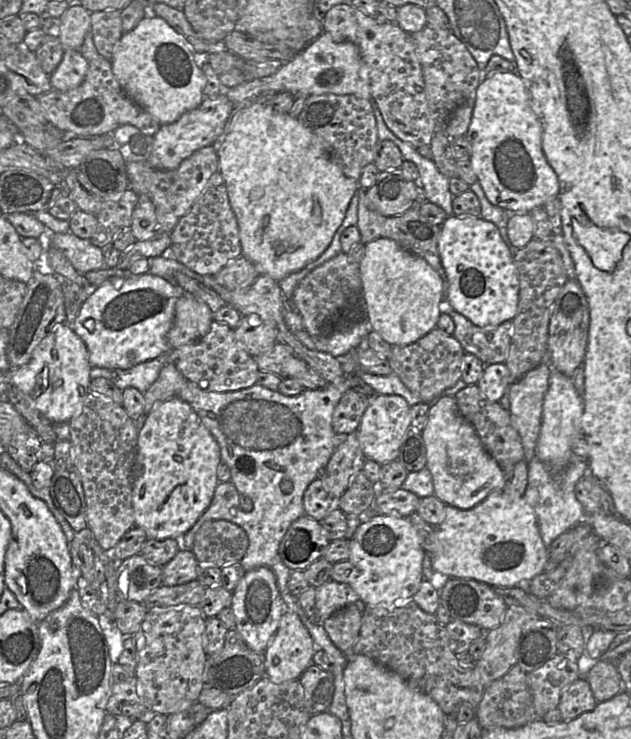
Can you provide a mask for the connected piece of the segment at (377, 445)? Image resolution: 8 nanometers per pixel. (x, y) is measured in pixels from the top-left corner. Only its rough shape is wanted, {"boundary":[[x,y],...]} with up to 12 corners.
{"boundary":[[399,395],[370,398],[357,437],[366,459],[398,460],[411,425]]}

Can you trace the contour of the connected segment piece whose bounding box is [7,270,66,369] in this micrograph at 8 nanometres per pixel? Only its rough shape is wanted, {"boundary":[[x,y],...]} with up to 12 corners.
{"boundary":[[35,270],[9,329],[12,369],[66,320],[54,274]]}

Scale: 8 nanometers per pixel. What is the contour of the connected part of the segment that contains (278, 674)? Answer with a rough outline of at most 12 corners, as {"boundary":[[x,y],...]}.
{"boundary":[[284,605],[264,651],[264,675],[297,680],[315,650],[305,625]]}

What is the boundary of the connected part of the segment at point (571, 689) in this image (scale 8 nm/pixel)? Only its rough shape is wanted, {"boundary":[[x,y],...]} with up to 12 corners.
{"boundary":[[579,678],[562,693],[557,709],[569,722],[597,704]]}

